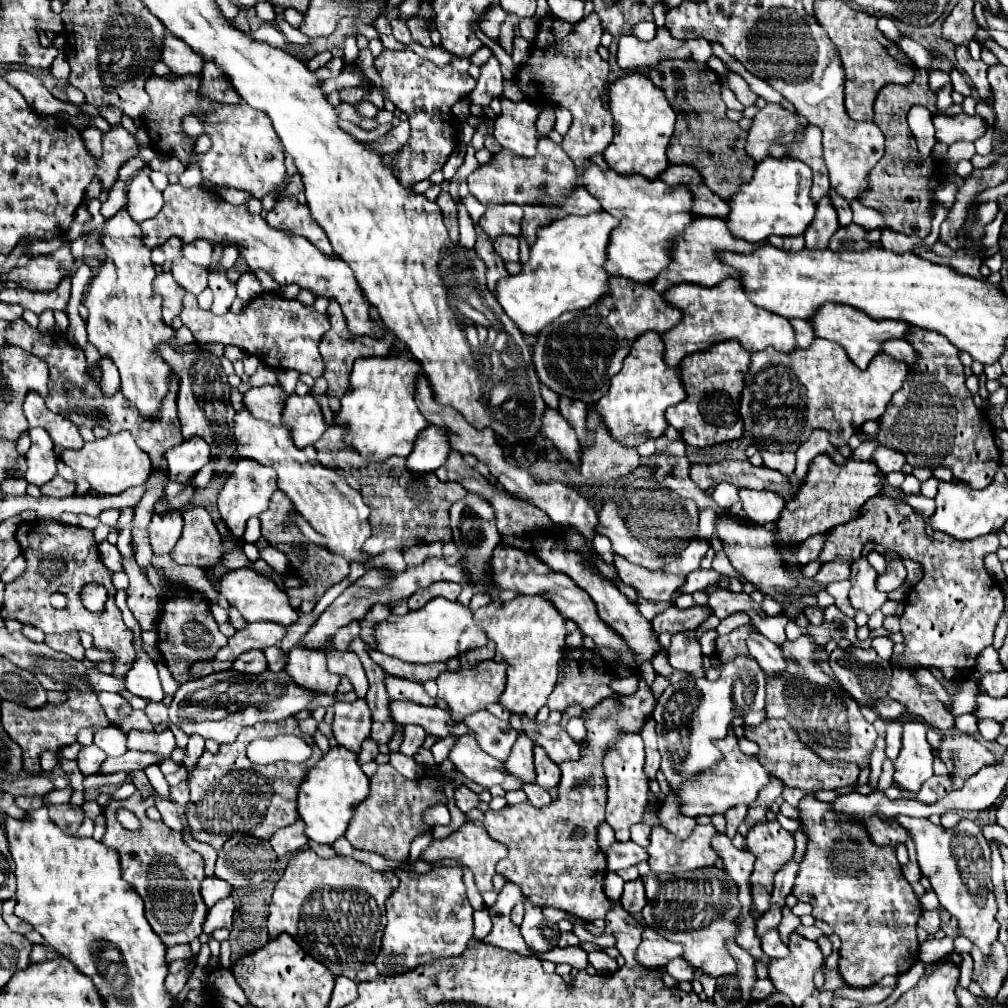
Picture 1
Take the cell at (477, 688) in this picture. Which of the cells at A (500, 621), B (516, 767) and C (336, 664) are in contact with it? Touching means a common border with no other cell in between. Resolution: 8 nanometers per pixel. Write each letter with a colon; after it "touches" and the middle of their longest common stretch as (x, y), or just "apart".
A: touches (506, 676)
B: apart
C: apart

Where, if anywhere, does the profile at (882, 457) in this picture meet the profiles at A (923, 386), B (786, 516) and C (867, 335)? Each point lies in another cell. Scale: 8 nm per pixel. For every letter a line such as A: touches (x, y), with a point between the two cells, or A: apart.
A: touches (896, 448)
B: touches (879, 466)
C: apart

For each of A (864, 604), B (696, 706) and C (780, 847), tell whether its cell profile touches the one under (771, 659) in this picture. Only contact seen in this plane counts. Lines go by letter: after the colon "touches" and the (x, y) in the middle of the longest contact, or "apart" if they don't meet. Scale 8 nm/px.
A: apart
B: touches (757, 661)
C: apart

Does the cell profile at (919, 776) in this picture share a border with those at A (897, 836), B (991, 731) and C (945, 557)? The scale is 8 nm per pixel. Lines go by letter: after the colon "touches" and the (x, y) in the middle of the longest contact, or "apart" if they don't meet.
A: apart
B: apart
C: touches (920, 719)

